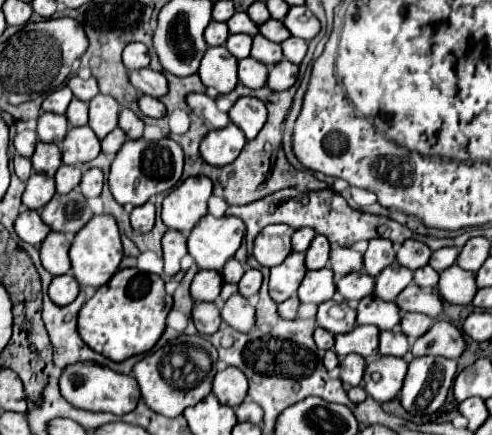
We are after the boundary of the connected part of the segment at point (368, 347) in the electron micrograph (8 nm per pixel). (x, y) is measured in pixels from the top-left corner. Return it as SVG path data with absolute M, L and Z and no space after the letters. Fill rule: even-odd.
M358 325L350 333L336 335L336 345L334 351L338 353L340 359L350 353L358 353L364 357L372 357L378 353L378 327L372 325Z

